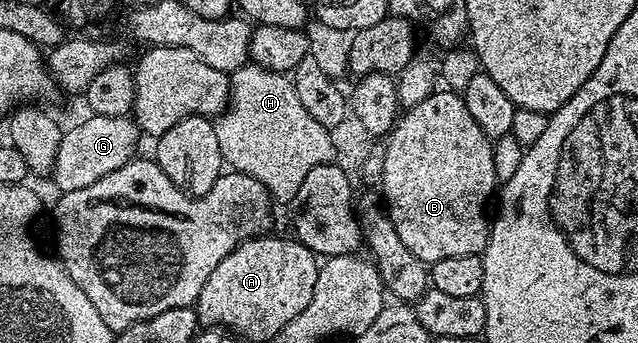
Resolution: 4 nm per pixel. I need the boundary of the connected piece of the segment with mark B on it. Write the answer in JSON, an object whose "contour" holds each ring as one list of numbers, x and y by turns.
{"contour":[[435,90,428,98,424,98,424,102,405,109,397,117,397,123,394,125,393,131,390,132,388,141,390,142,386,148,384,147,382,155,384,158,384,170,380,177,380,185,382,184,382,192,386,195,384,204,392,218,392,226,396,226,396,234,400,234,400,242,404,242,404,246,408,246,408,250,412,250,412,254,416,254,416,258,423,260,427,266,440,262,440,258,460,258,461,256,481,254,486,249,486,239,490,236,486,207,490,204,490,195,493,192,495,195,496,192,496,181,492,170,492,150,494,145,490,137,484,134,484,130,480,130,480,126,476,126,476,121,472,118,472,114,468,114,468,106,462,101,461,95,449,90]]}

